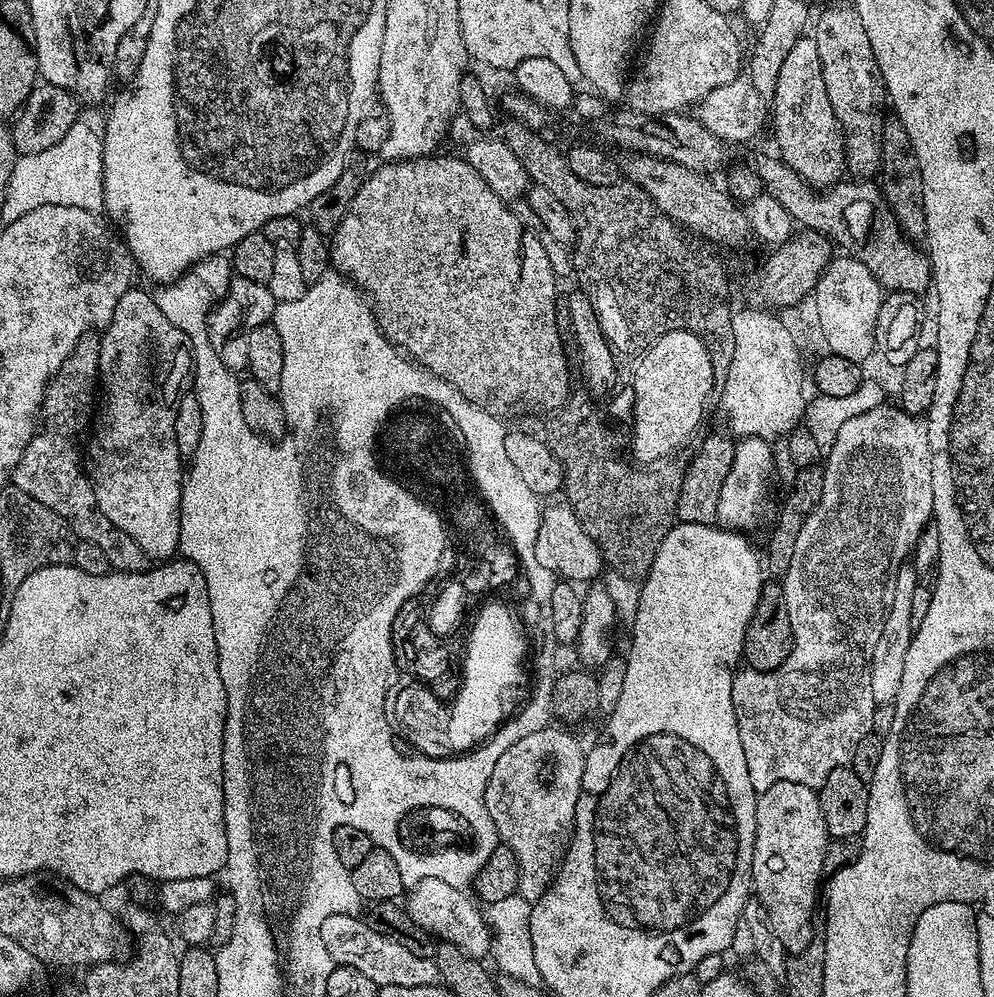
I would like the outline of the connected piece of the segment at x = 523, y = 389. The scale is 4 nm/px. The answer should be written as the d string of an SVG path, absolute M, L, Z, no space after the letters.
M433 154L428 156L418 157L409 160L394 160L391 162L384 162L377 172L372 172L361 183L360 189L354 194L354 198L350 202L350 206L346 210L346 214L342 218L340 225L336 227L336 231L330 240L330 260L333 265L341 273L350 274L351 279L366 293L374 311L377 320L380 322L380 327L384 329L385 336L392 341L393 344L399 346L411 359L415 360L417 364L428 369L433 376L440 376L446 382L452 384L453 389L459 395L466 397L470 402L474 402L478 407L485 408L494 416L501 418L507 417L507 412L552 412L564 408L568 403L569 386L568 386L568 364L566 354L564 353L565 341L560 338L560 328L556 325L556 283L558 277L555 270L550 266L550 258L546 254L546 246L540 240L539 235L530 229L524 228L524 224L511 212L509 205L502 198L498 198L498 194L494 194L494 190L490 190L490 186L486 182L486 178L482 178L482 174L478 174L478 170L474 170L474 166L468 163L467 159L456 156L440 156L441 154Z

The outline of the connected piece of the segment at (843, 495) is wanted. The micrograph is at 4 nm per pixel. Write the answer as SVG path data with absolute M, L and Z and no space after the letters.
M886 407L866 409L857 417L844 422L837 432L837 437L834 438L832 447L827 449L828 461L822 464L820 500L809 513L802 530L798 530L798 542L794 542L794 558L790 558L791 571L787 573L783 581L785 593L796 592L797 598L804 600L805 606L808 607L805 612L795 613L792 652L786 658L786 662L782 662L782 666L774 670L760 672L757 668L744 666L732 677L732 701L736 711L738 734L742 742L742 754L746 754L746 770L750 774L752 789L758 794L770 790L770 786L778 782L798 782L802 786L819 790L826 782L826 778L830 778L830 770L851 765L854 758L854 746L858 746L858 742L862 742L864 735L872 731L872 715L877 702L874 694L870 694L868 666L872 662L874 642L878 642L878 634L884 625L892 589L896 582L896 573L915 552L918 538L923 534L924 529L929 527L932 520L932 507L934 506L934 490L930 478L932 451L928 441L927 423L919 415L904 411L903 407Z

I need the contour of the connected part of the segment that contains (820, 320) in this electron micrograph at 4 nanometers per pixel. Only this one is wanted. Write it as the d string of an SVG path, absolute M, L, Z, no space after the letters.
M847 254L831 259L812 293L816 324L831 355L862 364L875 353L876 322L883 297L883 288L862 262Z

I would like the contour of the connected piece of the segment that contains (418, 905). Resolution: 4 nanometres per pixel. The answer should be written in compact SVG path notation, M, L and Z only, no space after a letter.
M422 878L407 889L406 911L410 918L437 941L458 946L467 956L483 961L492 950L492 930L486 916L476 909L469 893L462 888L442 882L442 878Z

